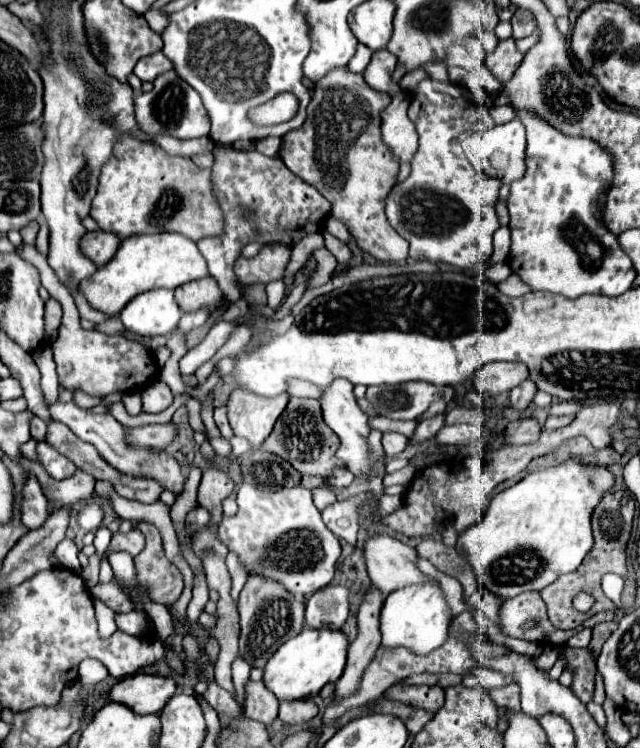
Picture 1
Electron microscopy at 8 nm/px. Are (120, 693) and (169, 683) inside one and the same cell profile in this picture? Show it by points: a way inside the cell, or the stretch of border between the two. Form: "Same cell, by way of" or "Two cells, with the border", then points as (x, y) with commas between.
Same cell, by way of (151, 697)

